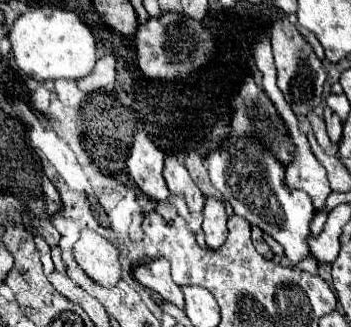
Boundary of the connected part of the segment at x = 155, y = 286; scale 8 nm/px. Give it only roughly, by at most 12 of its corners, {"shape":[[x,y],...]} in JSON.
{"shape":[[166,259],[136,267],[134,277],[164,301],[184,309],[182,289]]}

